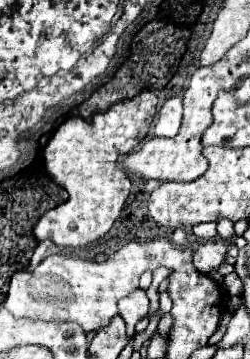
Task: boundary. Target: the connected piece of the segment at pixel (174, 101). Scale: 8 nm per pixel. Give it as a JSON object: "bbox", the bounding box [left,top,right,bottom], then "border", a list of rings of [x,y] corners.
{"bbox":[154,95,182,137],"border":[[[174,95],[164,101],[158,113],[158,121],[154,125],[156,137],[174,137],[182,123],[182,97]]]}

